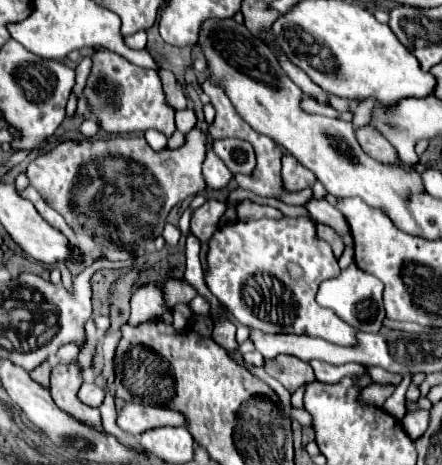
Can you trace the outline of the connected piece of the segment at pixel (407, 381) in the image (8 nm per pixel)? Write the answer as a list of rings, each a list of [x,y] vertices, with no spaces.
[[[410,373],[404,374],[401,383],[383,405],[384,411],[390,413],[390,415],[398,420],[401,420],[406,414],[405,394],[411,384],[411,378],[412,375]]]

